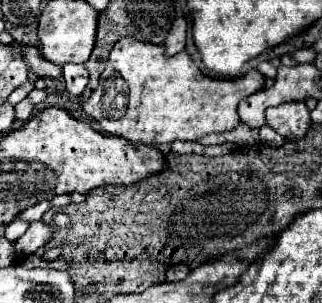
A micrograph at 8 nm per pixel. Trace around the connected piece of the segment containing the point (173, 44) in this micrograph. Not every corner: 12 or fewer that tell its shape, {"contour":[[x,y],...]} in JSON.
{"contour":[[184,18],[172,24],[164,42],[168,56],[178,54],[186,46]]}

